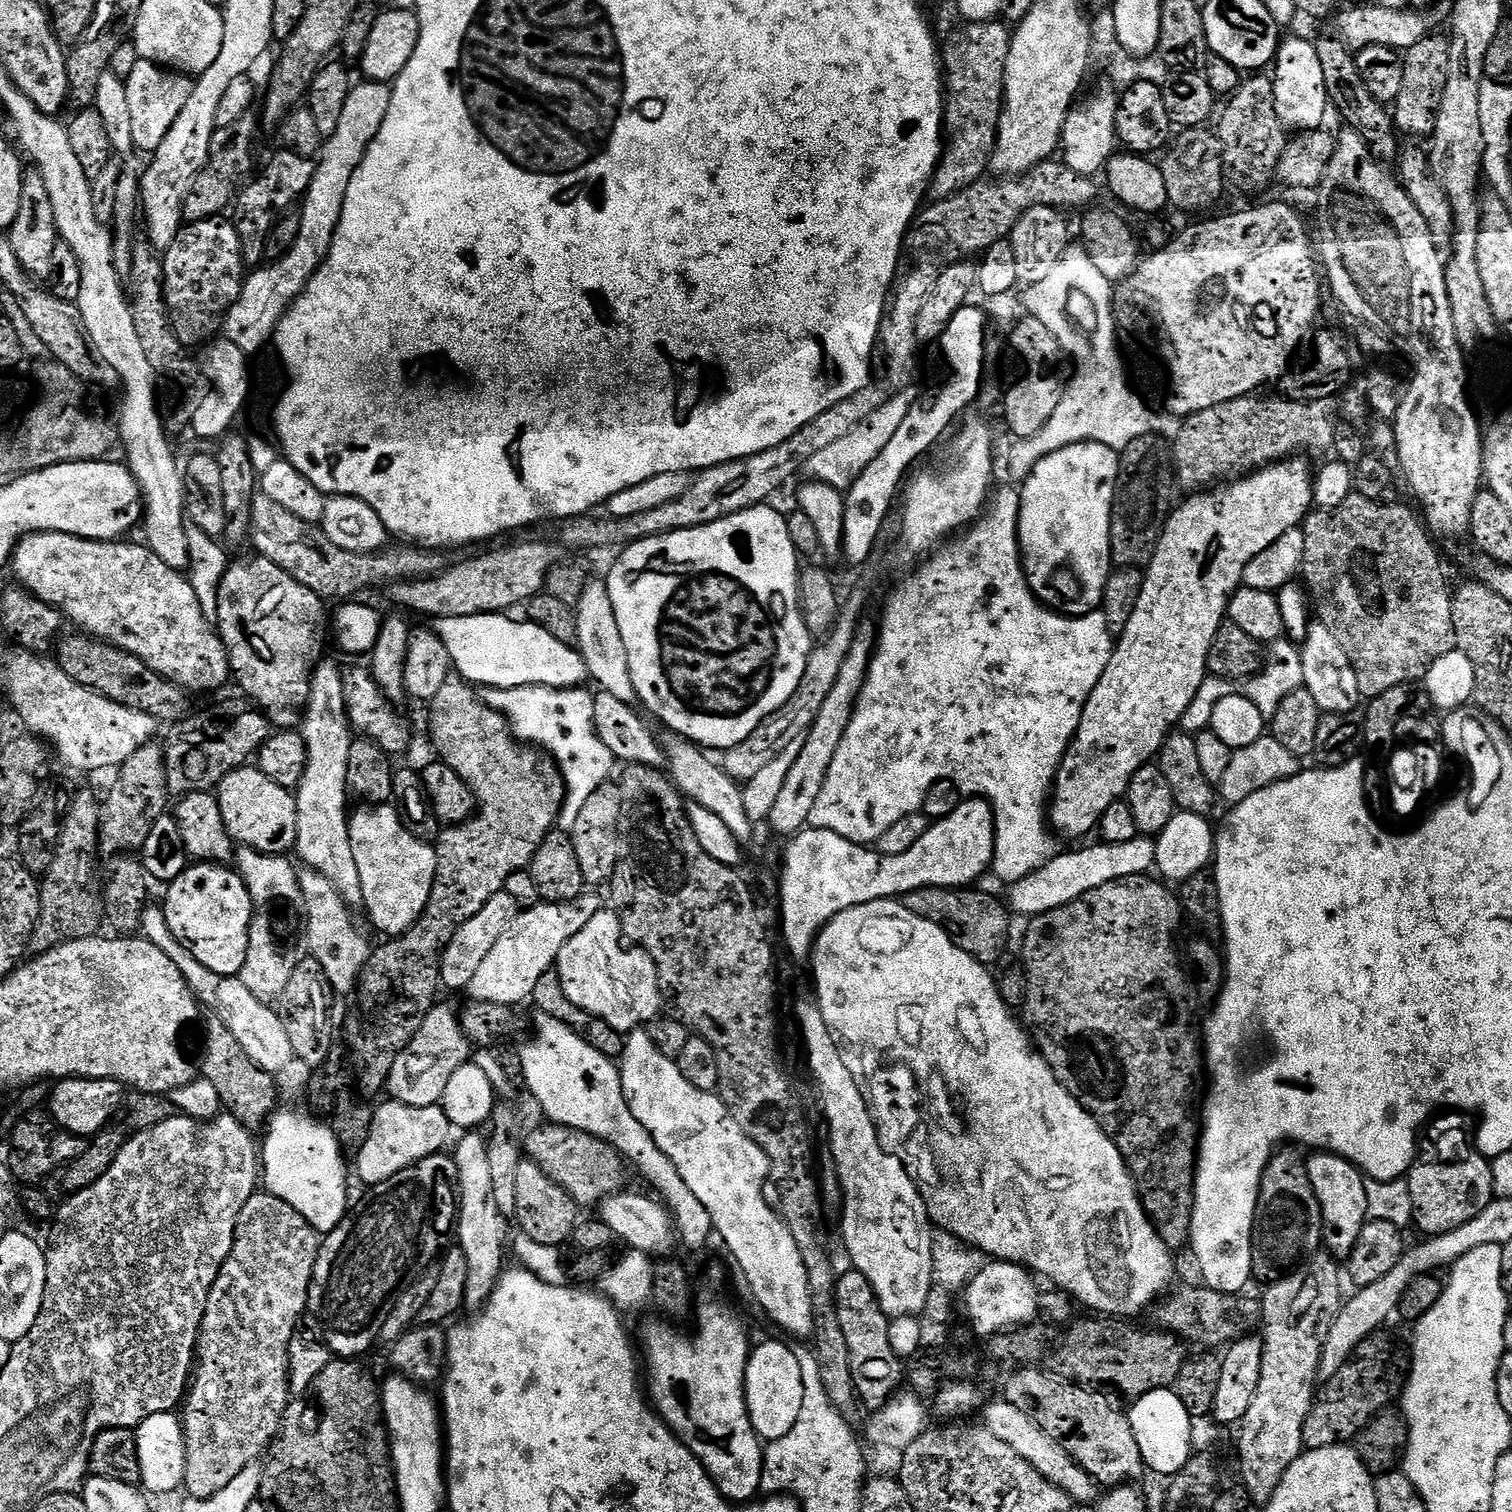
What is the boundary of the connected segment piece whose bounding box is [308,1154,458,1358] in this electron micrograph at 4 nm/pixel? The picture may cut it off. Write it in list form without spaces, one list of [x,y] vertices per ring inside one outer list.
[[[444,1155],[428,1156],[419,1164],[394,1174],[386,1182],[371,1185],[365,1191],[368,1193],[357,1204],[355,1201],[351,1205],[350,1214],[344,1221],[323,1237],[312,1271],[312,1284],[308,1288],[308,1308],[316,1308],[317,1314],[324,1316],[322,1340],[333,1357],[363,1357],[363,1352],[372,1343],[377,1343],[393,1298],[429,1271],[437,1263],[442,1250],[449,1247],[448,1235],[453,1235],[458,1223],[458,1196],[444,1185],[451,1185],[456,1179],[456,1161],[451,1155]]]

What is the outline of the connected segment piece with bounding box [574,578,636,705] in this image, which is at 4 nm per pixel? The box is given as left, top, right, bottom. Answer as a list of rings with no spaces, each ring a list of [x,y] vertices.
[[[590,578],[582,594],[574,605],[576,617],[575,647],[580,647],[580,656],[584,659],[584,668],[596,679],[596,688],[601,692],[614,694],[614,698],[623,704],[631,705],[636,700],[636,691],[632,686],[630,668],[624,650],[624,643],[618,634],[618,622],[614,618],[614,608],[608,597],[608,586],[603,579]]]

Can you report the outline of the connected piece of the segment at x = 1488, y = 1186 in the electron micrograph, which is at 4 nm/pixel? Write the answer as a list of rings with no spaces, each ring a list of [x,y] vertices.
[[[1482,1157],[1460,1168],[1416,1168],[1416,1172],[1408,1172],[1406,1179],[1412,1203],[1412,1224],[1428,1238],[1458,1230],[1458,1226],[1482,1214],[1494,1199],[1492,1166]]]

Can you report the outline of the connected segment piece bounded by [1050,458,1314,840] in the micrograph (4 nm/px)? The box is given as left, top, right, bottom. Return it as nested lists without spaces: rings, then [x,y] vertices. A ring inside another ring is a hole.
[[[1289,458],[1269,464],[1250,476],[1189,495],[1181,508],[1180,505],[1173,507],[1168,513],[1164,533],[1143,573],[1144,585],[1137,604],[1126,628],[1115,641],[1110,662],[1106,670],[1102,670],[1102,678],[1098,678],[1098,686],[1094,686],[1082,710],[1078,730],[1056,771],[1050,793],[1053,833],[1061,832],[1072,840],[1087,832],[1095,833],[1102,814],[1127,793],[1133,774],[1157,759],[1160,747],[1179,725],[1190,702],[1194,702],[1194,694],[1198,694],[1209,675],[1208,651],[1220,625],[1225,623],[1228,600],[1241,587],[1246,566],[1253,558],[1258,558],[1266,546],[1274,546],[1282,534],[1291,528],[1300,528],[1304,517],[1313,511],[1314,472],[1308,469],[1307,462],[1304,458]]]

